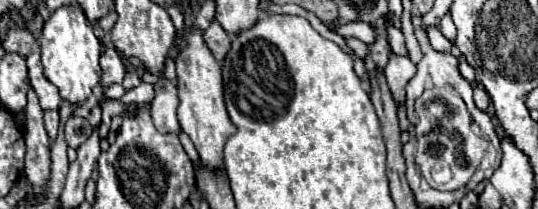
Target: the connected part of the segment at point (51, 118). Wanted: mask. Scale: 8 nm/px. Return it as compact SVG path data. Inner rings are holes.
M46 110L44 112L44 122L46 122L46 132L52 138L50 142L54 142L56 132L58 132L58 112L56 110Z

